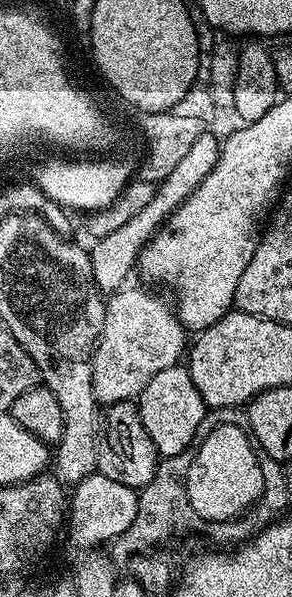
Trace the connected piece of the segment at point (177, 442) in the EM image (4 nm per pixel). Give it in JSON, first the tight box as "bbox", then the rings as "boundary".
{"bbox":[137,364,209,458],"boundary":[[[186,364],[165,367],[165,371],[157,371],[137,398],[141,423],[145,431],[149,431],[149,439],[153,439],[153,447],[160,458],[172,457],[193,444],[197,435],[197,427],[201,427],[201,419],[209,412],[206,403],[201,399],[201,391],[193,387]]]}

